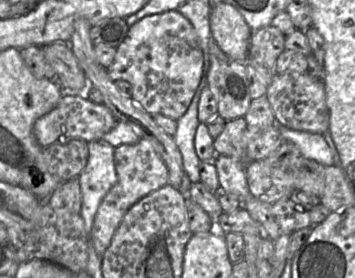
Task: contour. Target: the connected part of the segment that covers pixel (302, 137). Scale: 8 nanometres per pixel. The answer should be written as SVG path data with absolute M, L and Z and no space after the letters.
M278 126L283 140L296 145L305 158L315 160L324 166L334 166L333 155L323 135Z

